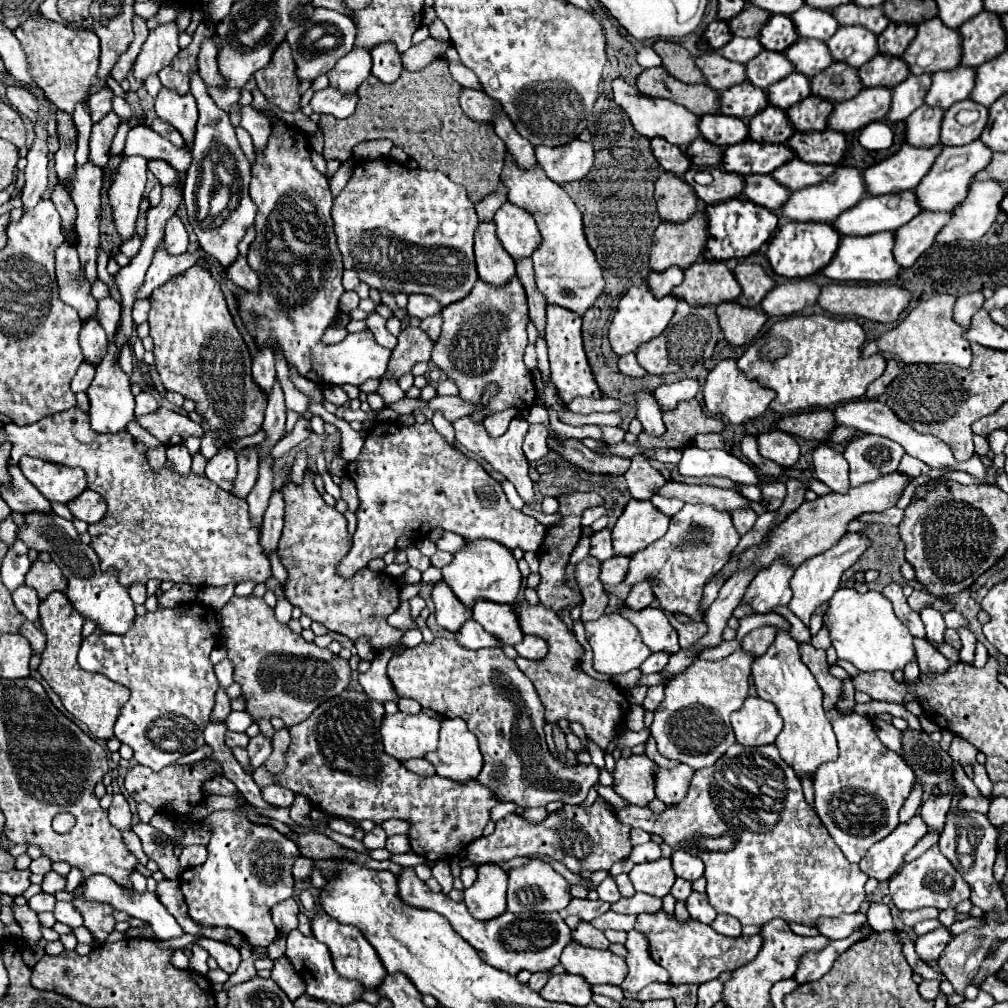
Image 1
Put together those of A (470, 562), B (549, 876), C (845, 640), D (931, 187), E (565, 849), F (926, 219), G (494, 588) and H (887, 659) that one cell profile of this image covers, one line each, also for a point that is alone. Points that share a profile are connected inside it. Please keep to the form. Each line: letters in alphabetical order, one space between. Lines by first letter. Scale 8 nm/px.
A G
B
C H
D
E
F

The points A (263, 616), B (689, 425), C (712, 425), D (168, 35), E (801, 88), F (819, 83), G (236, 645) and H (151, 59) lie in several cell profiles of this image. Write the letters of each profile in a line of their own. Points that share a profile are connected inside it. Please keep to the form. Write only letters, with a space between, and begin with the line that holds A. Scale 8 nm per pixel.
A G
B C
D H
E
F

